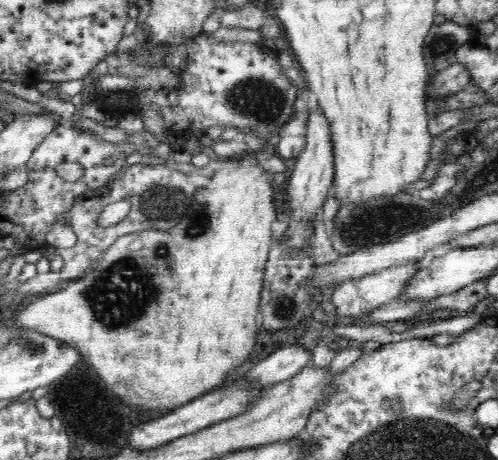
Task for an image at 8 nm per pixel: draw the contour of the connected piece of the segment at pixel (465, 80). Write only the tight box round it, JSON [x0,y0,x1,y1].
[426,62,470,100]

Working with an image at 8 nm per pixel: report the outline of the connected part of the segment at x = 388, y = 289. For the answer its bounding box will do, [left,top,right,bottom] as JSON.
[330,260,426,317]

